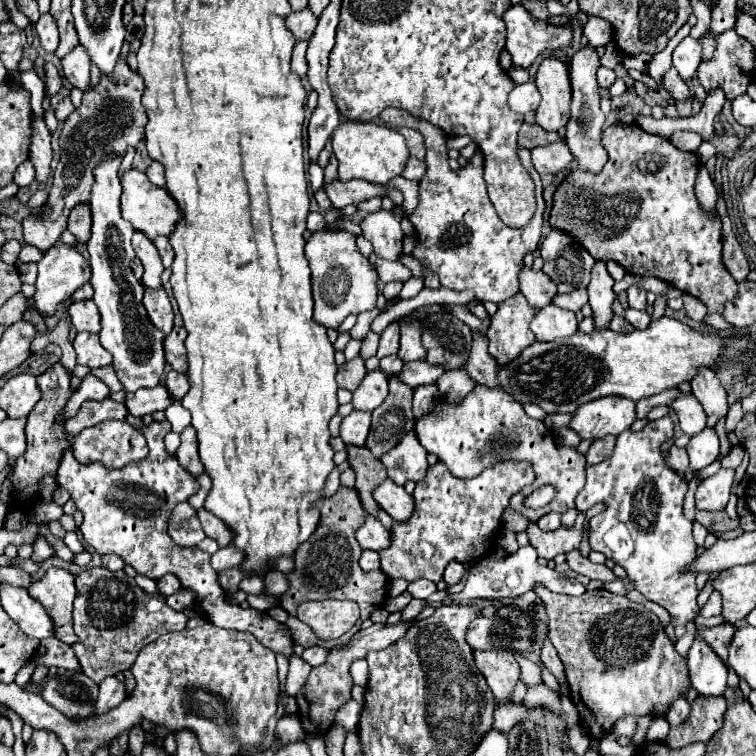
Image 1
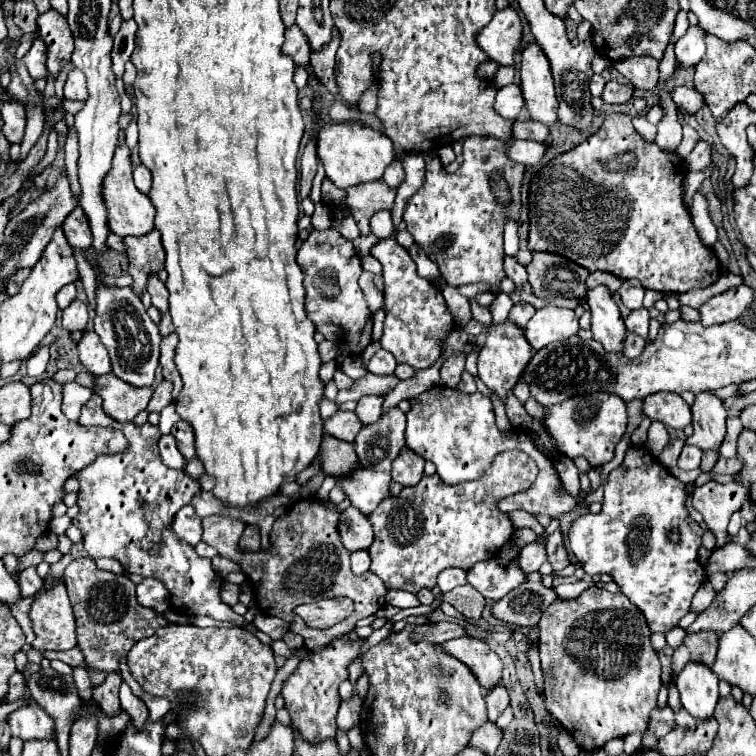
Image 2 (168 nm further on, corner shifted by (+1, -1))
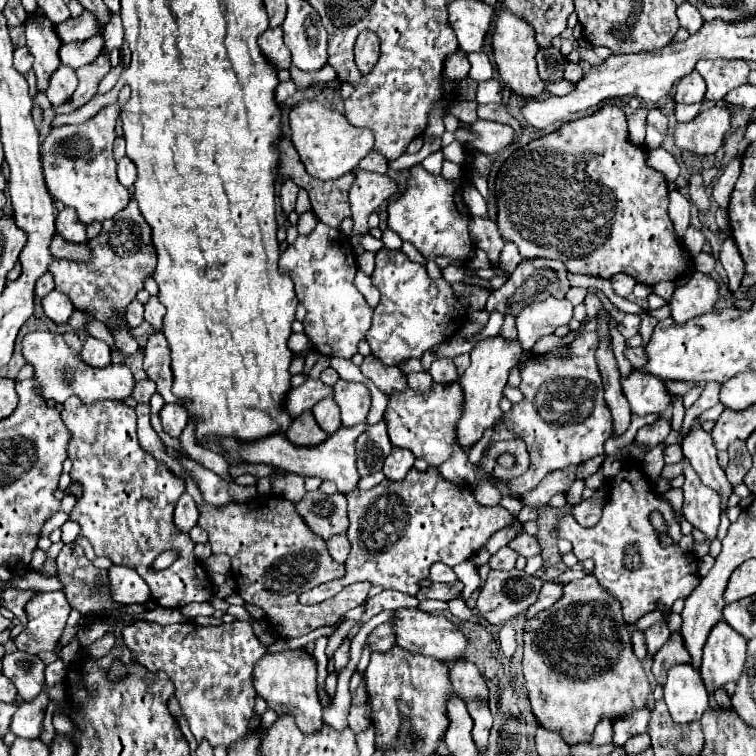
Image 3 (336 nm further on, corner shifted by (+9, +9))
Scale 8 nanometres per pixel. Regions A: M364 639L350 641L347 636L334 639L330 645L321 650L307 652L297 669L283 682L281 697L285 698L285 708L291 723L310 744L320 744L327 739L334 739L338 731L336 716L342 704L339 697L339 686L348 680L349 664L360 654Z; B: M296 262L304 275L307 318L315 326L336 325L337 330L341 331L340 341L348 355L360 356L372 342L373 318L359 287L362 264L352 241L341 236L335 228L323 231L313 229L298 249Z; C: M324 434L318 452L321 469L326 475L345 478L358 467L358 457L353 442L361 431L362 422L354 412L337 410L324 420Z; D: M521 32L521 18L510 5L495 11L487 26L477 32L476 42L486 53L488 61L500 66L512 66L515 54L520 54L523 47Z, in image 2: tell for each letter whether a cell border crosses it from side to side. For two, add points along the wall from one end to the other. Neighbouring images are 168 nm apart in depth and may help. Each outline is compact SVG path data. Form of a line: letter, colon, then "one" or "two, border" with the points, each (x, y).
A: one
B: one
C: two, border (324, 433), (329, 433), (342, 441), (351, 443)
D: one

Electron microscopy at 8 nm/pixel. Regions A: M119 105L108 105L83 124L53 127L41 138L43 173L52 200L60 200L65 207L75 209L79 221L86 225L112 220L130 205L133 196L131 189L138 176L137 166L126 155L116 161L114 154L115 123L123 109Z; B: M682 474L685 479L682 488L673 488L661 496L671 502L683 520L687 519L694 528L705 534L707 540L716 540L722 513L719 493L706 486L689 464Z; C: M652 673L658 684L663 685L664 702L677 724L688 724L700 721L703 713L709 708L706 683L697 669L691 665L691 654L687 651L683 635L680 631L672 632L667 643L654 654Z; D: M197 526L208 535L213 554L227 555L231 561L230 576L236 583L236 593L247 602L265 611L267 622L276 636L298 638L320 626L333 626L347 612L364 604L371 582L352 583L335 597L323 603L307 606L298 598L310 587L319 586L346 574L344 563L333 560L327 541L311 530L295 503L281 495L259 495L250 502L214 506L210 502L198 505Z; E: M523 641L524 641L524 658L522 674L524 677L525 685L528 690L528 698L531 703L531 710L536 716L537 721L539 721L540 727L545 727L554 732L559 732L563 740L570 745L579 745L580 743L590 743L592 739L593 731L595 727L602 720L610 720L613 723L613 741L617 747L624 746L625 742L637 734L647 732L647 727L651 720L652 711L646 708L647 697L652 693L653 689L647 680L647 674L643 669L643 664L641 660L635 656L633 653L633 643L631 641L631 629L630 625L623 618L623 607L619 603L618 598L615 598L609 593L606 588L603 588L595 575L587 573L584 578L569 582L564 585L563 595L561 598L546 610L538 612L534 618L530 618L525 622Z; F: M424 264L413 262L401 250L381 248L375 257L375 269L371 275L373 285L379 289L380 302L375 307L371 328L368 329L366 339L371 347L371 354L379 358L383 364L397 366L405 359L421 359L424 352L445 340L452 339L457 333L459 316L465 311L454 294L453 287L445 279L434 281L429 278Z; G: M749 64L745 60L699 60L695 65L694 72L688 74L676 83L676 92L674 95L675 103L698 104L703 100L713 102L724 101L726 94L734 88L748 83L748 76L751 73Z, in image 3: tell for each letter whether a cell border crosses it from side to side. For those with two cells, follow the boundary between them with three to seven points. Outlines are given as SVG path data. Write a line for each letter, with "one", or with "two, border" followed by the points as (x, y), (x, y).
A: two, border (117, 161), (116, 177), (121, 184), (130, 190)
B: two, border (682, 488), (683, 500), (681, 509), (686, 518)
C: two, border (689, 663), (675, 663), (666, 672), (663, 685)
D: one
E: two, border (645, 708), (642, 707), (627, 713), (613, 723)
F: one
G: two, border (694, 71), (702, 77), (704, 82), (704, 99)

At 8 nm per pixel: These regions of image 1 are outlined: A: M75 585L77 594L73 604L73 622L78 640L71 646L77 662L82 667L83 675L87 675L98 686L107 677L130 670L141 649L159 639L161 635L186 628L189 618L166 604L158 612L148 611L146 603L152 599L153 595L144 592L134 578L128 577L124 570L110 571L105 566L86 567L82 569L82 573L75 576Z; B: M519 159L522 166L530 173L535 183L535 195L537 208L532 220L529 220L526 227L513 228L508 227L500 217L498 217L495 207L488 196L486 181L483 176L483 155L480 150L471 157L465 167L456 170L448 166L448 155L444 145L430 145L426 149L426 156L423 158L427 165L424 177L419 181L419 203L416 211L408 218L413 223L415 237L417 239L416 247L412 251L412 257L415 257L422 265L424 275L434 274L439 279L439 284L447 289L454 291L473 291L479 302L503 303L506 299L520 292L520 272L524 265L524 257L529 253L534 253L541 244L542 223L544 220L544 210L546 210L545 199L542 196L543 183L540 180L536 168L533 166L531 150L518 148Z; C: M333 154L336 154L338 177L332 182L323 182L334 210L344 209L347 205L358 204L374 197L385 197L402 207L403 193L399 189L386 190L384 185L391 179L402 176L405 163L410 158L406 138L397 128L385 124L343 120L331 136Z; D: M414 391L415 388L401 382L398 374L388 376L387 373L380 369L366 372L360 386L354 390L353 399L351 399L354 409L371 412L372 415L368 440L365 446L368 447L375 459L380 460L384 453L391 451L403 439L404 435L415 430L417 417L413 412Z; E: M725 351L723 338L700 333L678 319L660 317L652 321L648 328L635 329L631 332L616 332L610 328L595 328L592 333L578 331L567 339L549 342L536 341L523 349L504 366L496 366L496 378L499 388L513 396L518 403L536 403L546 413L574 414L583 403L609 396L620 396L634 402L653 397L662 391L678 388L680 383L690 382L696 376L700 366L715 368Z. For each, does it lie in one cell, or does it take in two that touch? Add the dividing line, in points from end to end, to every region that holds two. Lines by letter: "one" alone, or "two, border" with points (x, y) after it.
A: one
B: one
C: two, border (336, 178), (344, 181), (359, 178), (383, 186)
D: two, border (389, 376), (387, 394), (371, 412)
E: one

